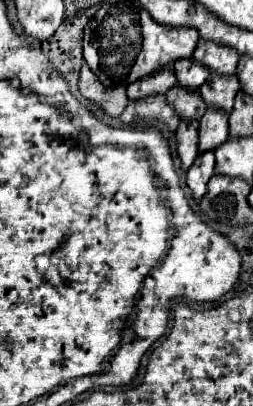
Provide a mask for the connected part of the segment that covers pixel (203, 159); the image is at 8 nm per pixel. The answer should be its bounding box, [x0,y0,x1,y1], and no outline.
[188,153,214,203]

